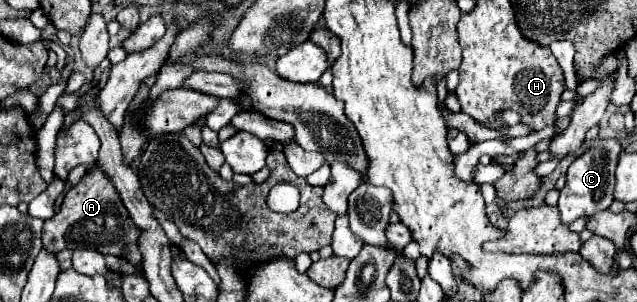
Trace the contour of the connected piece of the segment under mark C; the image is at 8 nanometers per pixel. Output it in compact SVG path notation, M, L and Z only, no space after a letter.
M604 139L602 143L596 143L590 151L580 155L566 171L566 185L560 191L558 199L558 209L560 209L560 219L562 223L572 223L580 217L592 215L596 211L608 209L610 203L614 201L612 189L614 189L614 169L618 163L620 155L620 143L618 139Z

